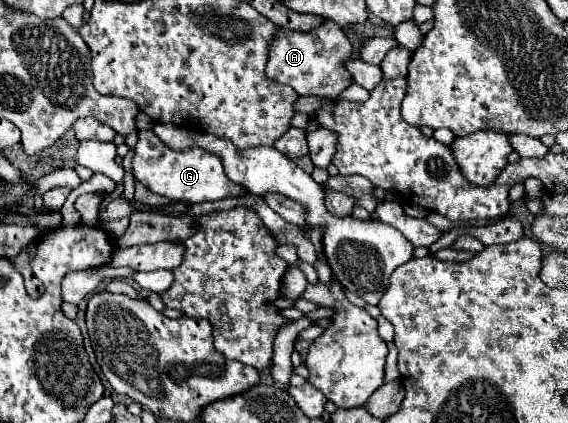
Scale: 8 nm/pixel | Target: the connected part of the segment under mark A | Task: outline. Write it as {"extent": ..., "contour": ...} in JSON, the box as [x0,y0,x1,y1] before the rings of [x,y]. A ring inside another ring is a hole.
{"extent":[265,18,353,100],"contour":[[[325,18],[323,26],[317,26],[309,32],[283,30],[277,26],[275,38],[269,42],[265,74],[273,82],[291,86],[297,94],[337,100],[339,94],[353,84],[353,76],[345,68],[349,60],[353,60],[353,46],[349,38],[333,20]]]}

